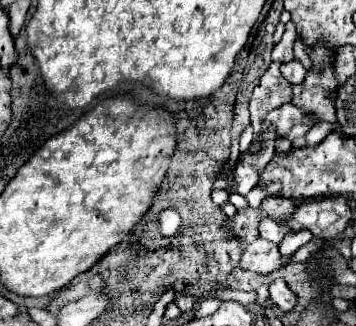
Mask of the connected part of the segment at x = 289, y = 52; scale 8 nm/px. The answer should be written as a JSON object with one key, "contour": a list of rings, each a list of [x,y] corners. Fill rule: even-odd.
{"contour":[[[289,21],[285,25],[285,33],[283,33],[283,39],[273,47],[273,61],[291,61],[293,59],[293,43],[295,43],[295,37],[297,37],[297,31],[295,31],[295,25]]]}

